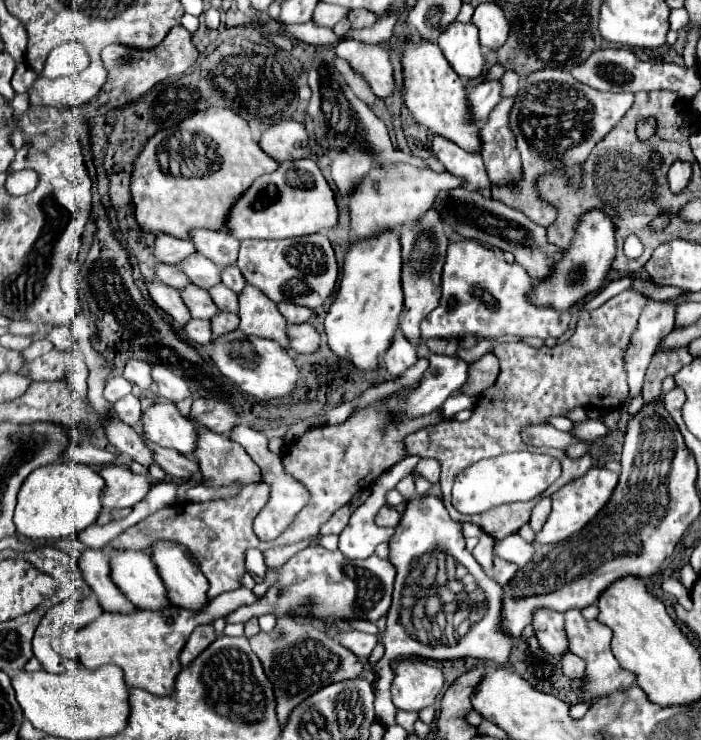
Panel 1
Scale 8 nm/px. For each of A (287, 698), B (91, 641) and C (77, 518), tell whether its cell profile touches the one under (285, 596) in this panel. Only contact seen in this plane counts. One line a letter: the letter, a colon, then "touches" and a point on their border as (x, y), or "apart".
A: touches (291, 618)
B: touches (241, 606)
C: apart

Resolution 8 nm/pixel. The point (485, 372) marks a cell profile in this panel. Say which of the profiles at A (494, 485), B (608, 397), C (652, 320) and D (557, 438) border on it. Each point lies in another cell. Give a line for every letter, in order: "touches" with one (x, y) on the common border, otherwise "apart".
A: apart
B: touches (496, 377)
C: apart
D: apart

